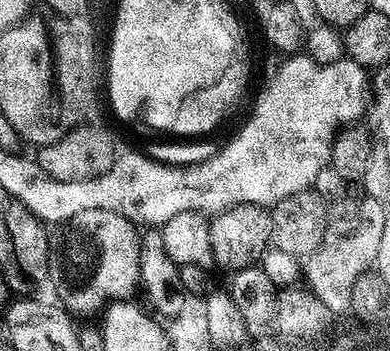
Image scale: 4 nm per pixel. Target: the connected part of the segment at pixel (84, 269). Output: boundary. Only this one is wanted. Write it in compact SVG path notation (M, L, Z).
M92 208L72 216L52 242L50 278L62 293L61 305L86 314L109 300L126 300L140 286L135 223L111 210Z

